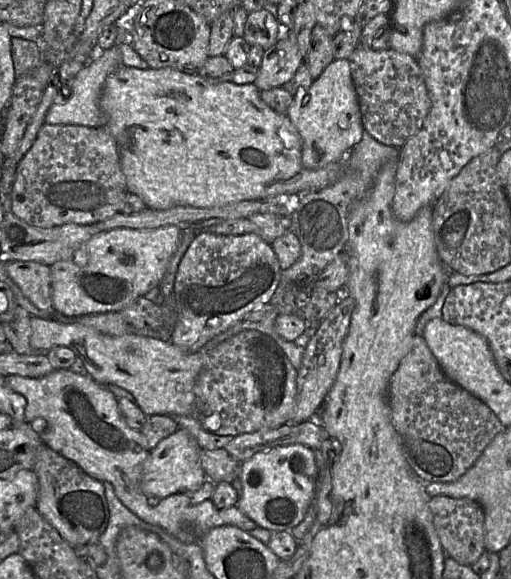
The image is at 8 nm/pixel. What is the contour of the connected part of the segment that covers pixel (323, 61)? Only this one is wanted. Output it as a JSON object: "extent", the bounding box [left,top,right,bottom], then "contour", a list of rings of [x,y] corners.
{"extent":[306,24,334,80],"contour":[[[315,24],[310,38],[306,64],[314,80],[334,60],[334,39],[320,24]]]}

